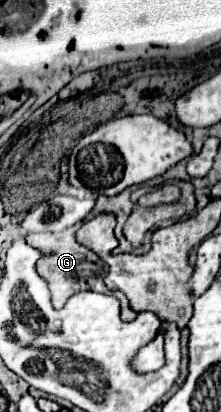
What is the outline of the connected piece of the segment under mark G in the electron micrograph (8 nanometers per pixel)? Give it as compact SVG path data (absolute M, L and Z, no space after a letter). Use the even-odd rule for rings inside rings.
M80 224L66 228L64 232L58 232L58 234L44 232L44 234L36 234L36 236L26 236L26 242L42 252L42 258L38 260L38 272L48 280L54 308L62 308L66 304L66 300L74 292L80 292L80 290L95 290L95 292L114 296L115 291L108 290L104 284L105 276L102 272L104 268L100 266L98 256L90 248L84 248L82 244L78 244L78 240L76 240L78 228L80 228ZM90 270L94 270L94 274L90 274Z

